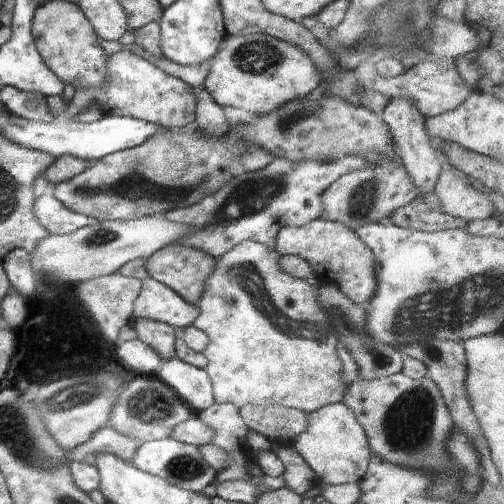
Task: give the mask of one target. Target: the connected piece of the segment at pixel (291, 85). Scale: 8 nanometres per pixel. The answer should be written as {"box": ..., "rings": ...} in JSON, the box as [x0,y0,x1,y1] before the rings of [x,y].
{"box":[202,33,322,115],"rings":[[[252,33],[230,35],[224,48],[212,58],[210,74],[202,87],[220,106],[233,106],[252,114],[265,115],[291,100],[310,95],[318,88],[320,80],[322,72],[312,64],[312,58],[302,48],[267,34]]]}

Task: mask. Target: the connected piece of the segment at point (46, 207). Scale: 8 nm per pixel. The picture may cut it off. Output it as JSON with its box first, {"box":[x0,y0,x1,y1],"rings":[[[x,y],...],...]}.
{"box":[34,183,92,234],"rings":[[[49,183],[47,189],[40,196],[35,196],[34,216],[49,234],[72,234],[84,226],[92,225],[91,217],[68,210],[62,202],[54,198],[54,185]]]}

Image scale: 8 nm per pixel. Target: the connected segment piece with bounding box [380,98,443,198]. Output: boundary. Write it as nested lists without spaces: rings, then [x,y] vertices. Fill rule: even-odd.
[[[390,98],[380,114],[392,136],[392,152],[398,153],[402,158],[408,176],[412,178],[412,182],[418,188],[417,196],[422,198],[422,196],[430,194],[440,178],[443,156],[432,146],[431,139],[426,134],[427,117],[422,112],[418,112],[416,106],[408,98]]]

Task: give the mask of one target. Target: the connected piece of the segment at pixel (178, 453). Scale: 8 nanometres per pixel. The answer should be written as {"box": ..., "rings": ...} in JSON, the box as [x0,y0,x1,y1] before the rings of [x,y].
{"box":[130,437,217,493],"rings":[[[169,437],[141,443],[130,462],[134,468],[140,468],[140,470],[148,472],[152,476],[158,476],[158,478],[166,480],[168,484],[188,490],[188,492],[200,493],[217,478],[217,471],[202,458],[202,454],[198,452],[198,446],[178,442]]]}

